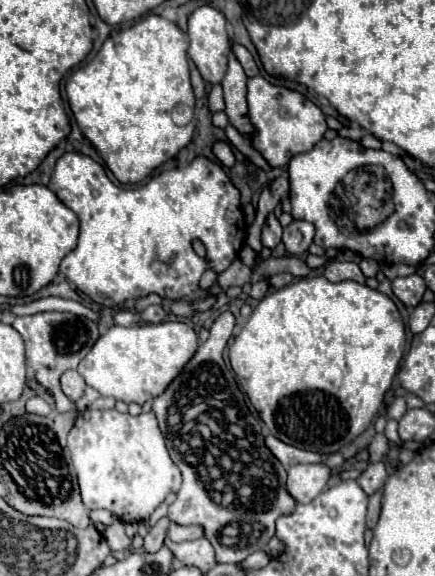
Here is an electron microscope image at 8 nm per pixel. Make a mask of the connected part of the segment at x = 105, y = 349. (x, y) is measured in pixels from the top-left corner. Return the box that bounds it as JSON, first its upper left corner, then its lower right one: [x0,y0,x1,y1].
[77,321,199,403]

